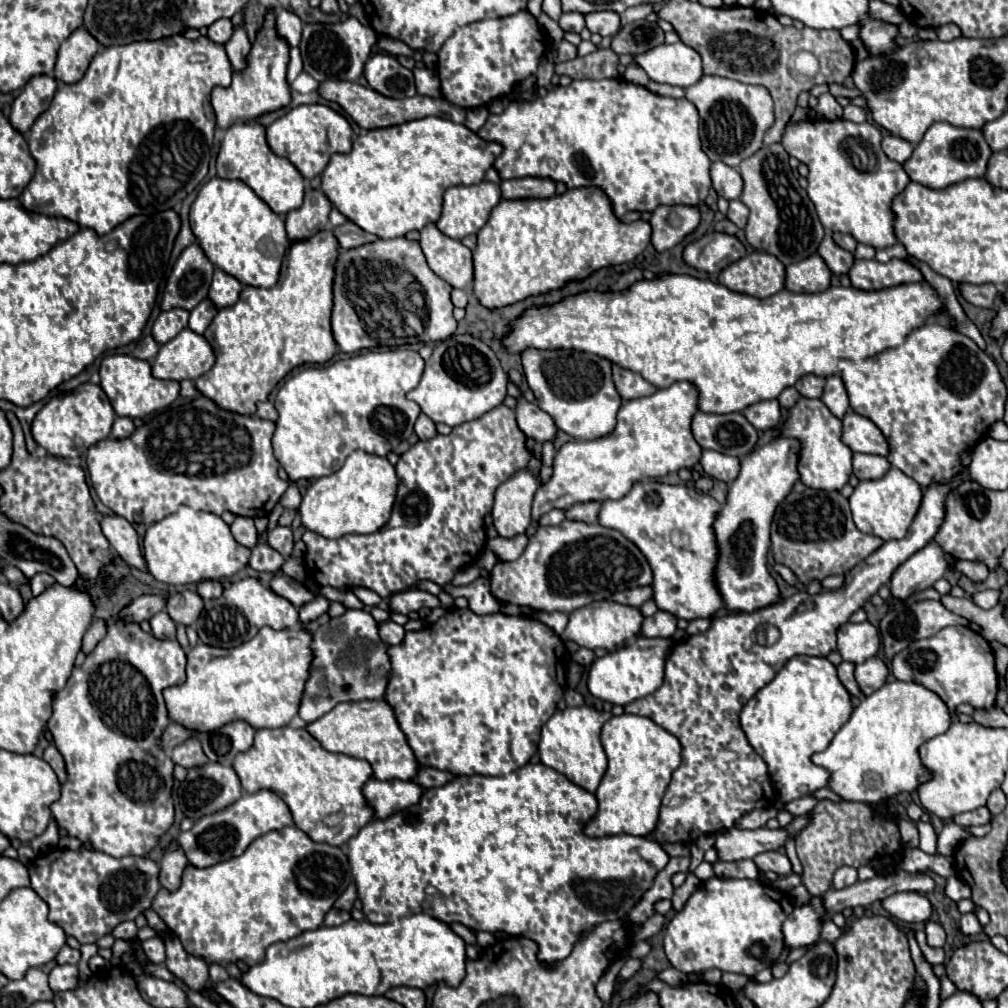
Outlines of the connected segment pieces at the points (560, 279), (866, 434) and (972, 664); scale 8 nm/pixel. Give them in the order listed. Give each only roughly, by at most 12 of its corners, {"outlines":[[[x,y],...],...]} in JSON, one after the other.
{"outlines":[[[503,180],[473,290],[493,310],[631,262],[599,188]],[[847,412],[841,440],[863,454],[887,454],[881,430]],[[965,626],[941,628],[891,662],[951,716],[991,710],[995,656]]]}

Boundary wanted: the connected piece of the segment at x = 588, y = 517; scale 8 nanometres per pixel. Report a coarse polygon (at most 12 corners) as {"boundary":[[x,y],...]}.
{"boundary":[[583,502],[565,510],[567,520],[595,524],[599,502]]}

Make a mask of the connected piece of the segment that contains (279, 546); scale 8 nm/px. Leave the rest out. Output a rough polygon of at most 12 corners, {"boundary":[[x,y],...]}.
{"boundary":[[289,526],[269,530],[267,542],[285,558],[293,550]]}

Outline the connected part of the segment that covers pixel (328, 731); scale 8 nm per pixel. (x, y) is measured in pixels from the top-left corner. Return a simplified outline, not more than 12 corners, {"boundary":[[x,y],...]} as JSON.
{"boundary":[[385,700],[343,702],[305,730],[377,780],[419,764]]}

